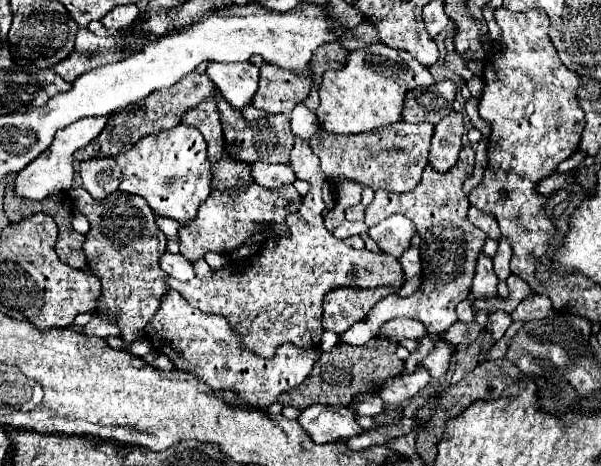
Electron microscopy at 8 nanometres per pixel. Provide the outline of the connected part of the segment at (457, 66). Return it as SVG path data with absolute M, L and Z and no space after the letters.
M451 33L447 39L445 39L445 47L447 47L447 57L445 57L445 67L457 75L461 75L465 81L473 79L471 75L471 69L467 67L467 63L463 63L463 57L457 53L453 41L455 41L455 35L457 33Z

